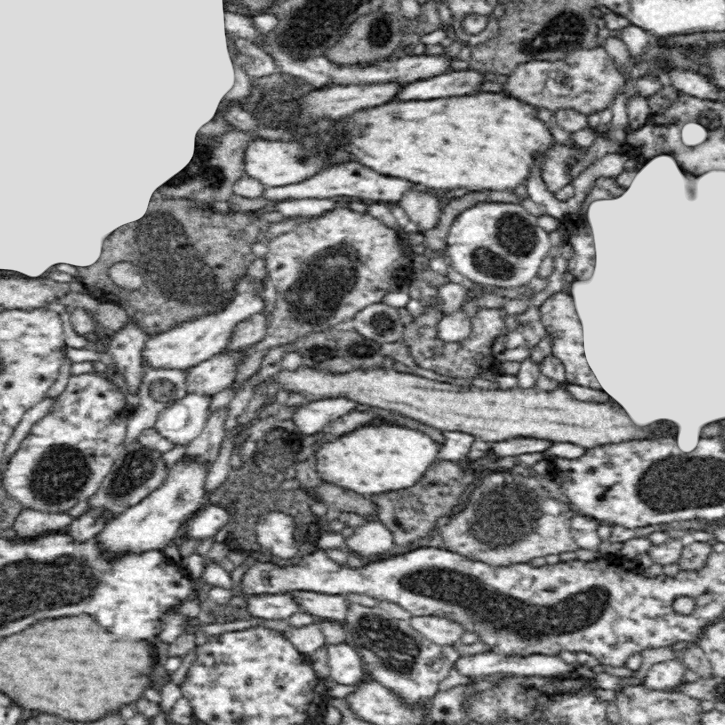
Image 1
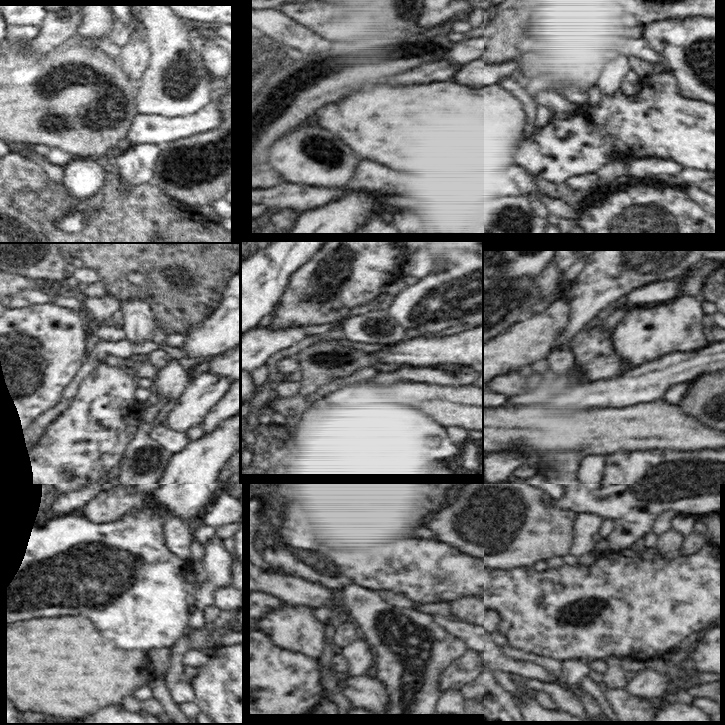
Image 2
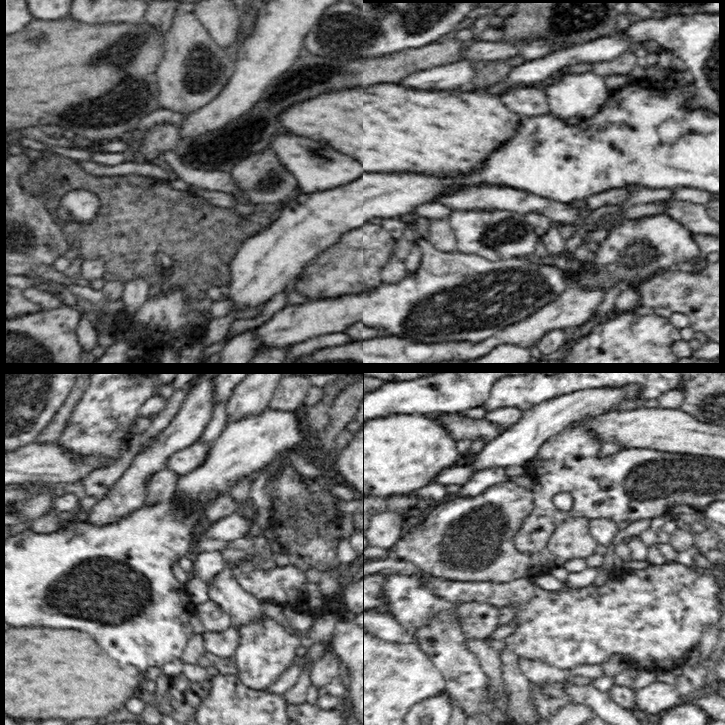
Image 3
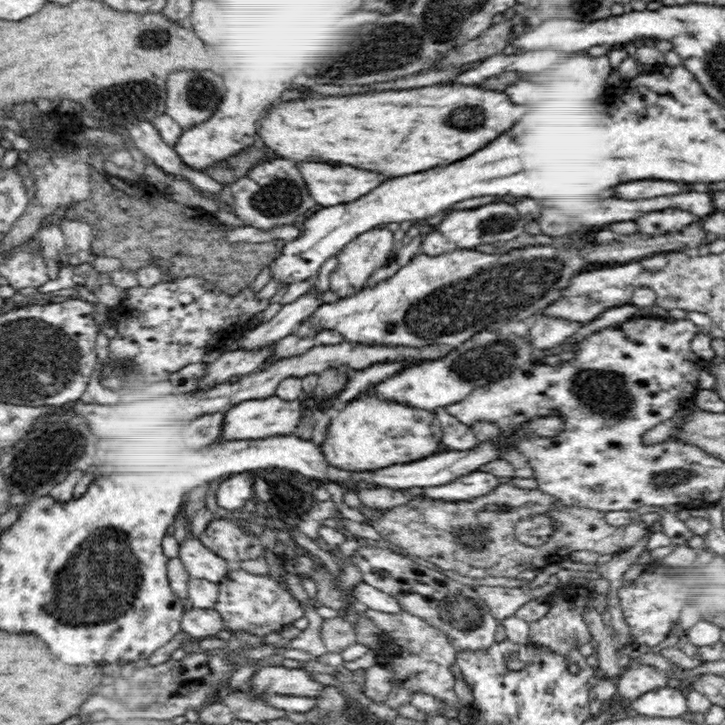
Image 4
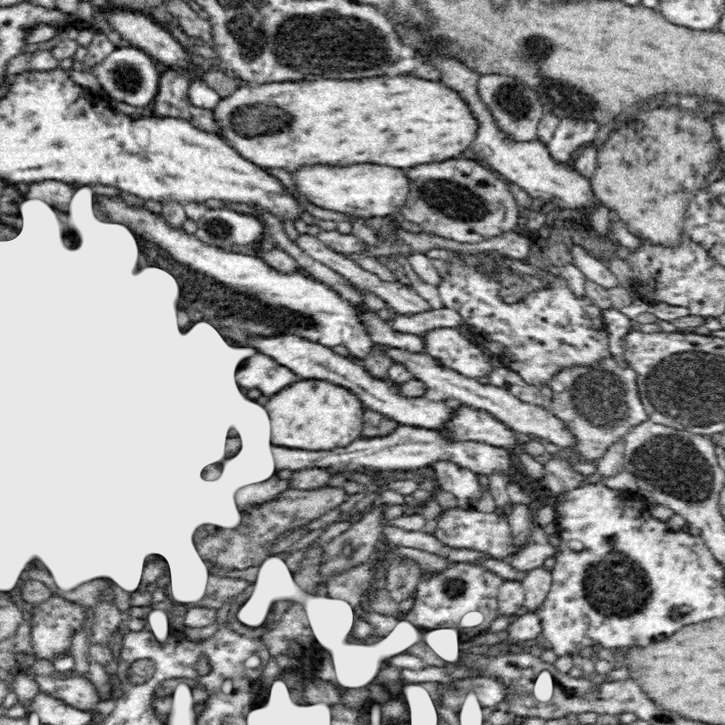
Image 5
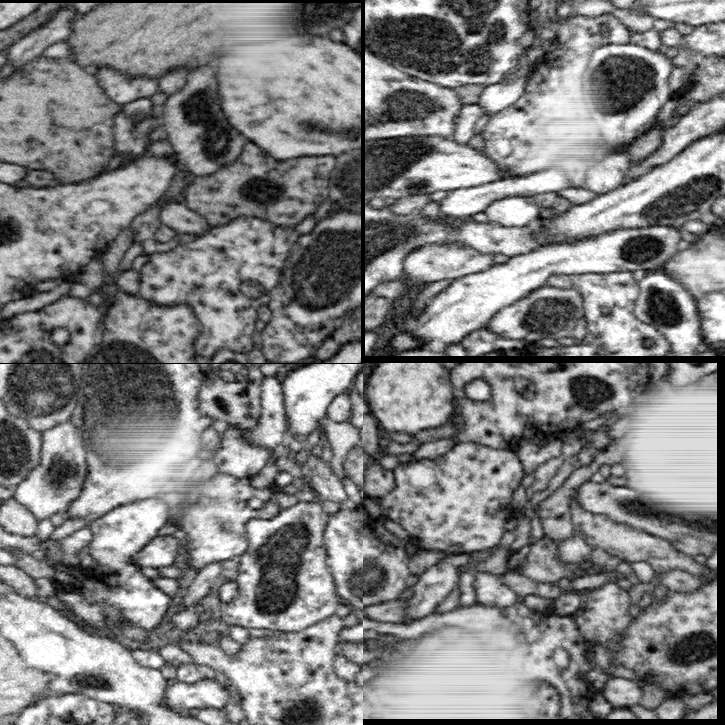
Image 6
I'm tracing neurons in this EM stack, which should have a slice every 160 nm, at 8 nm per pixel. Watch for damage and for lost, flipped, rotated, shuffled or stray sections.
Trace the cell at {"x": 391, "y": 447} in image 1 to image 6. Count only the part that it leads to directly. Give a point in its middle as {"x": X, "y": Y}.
{"x": 408, "y": 391}

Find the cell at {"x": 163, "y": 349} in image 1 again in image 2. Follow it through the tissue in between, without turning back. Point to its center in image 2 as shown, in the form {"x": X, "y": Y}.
{"x": 251, "y": 290}

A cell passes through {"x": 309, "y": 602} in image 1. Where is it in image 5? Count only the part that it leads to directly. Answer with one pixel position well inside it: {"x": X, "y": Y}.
{"x": 532, "y": 556}

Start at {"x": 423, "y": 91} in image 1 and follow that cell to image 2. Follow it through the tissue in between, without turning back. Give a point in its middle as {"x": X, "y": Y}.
{"x": 477, "y": 74}

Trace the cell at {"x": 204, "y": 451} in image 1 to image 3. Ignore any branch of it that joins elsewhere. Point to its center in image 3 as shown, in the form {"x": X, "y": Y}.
{"x": 252, "y": 397}

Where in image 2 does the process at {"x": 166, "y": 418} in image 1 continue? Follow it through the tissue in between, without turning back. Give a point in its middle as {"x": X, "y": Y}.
{"x": 207, "y": 391}

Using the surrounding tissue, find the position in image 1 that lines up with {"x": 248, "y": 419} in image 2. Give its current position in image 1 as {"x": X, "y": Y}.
{"x": 256, "y": 429}

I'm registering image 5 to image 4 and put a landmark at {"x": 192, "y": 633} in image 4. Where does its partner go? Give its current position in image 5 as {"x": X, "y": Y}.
{"x": 527, "y": 634}

